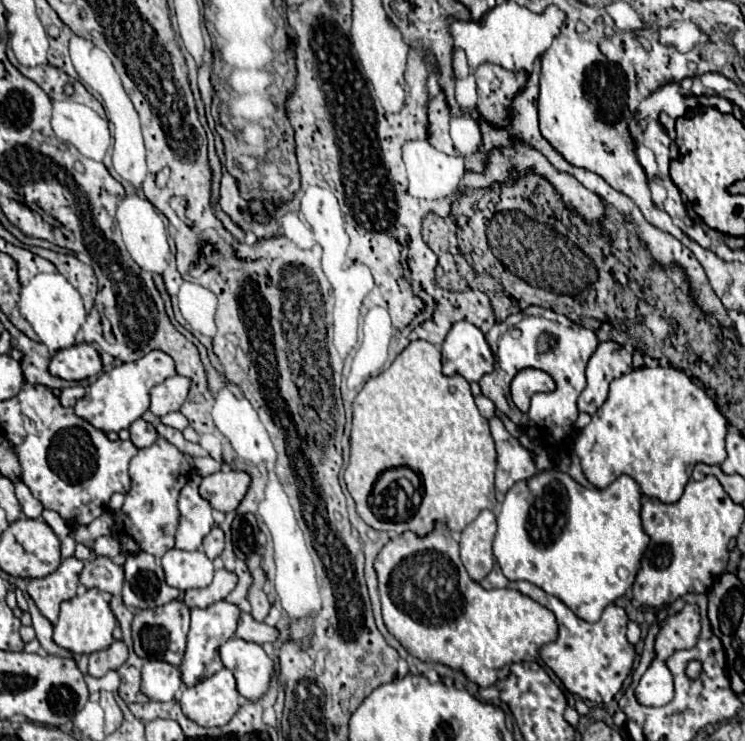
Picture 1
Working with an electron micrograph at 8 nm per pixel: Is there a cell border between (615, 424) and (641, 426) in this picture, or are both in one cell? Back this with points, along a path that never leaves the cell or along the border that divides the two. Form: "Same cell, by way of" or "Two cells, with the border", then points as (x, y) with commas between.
Same cell, by way of (628, 421)

